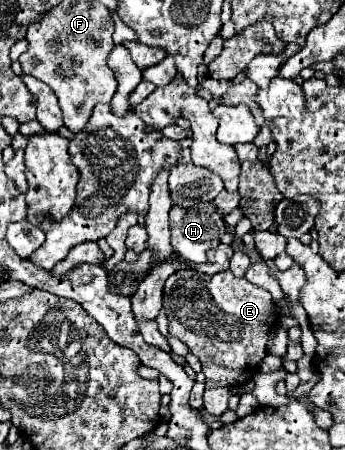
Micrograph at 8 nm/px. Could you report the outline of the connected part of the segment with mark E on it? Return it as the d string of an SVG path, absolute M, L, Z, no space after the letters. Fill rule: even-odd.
M191 267L179 269L165 281L163 307L169 317L169 333L181 339L195 357L199 357L205 373L205 387L235 387L249 381L261 359L267 355L267 339L271 329L277 323L277 307L271 299L271 293L259 285L249 283L247 279L235 277L231 271L217 275L203 275Z

